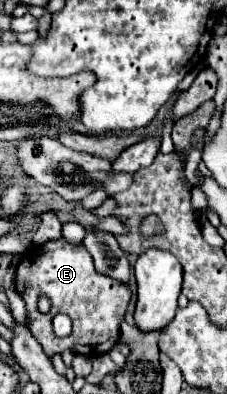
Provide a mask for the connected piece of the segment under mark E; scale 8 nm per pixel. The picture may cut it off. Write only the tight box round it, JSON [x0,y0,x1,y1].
[16,238,130,358]

